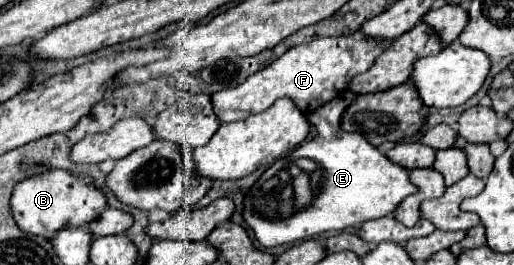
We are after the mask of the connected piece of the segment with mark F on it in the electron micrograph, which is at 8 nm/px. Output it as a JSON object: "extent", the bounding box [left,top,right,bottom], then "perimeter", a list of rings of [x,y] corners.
{"extent":[213,35,391,123],"perimeter":[[[345,35],[313,39],[311,43],[291,47],[271,65],[263,67],[255,75],[249,75],[241,85],[213,93],[213,111],[221,123],[231,123],[269,109],[281,97],[289,97],[299,107],[299,111],[311,113],[319,105],[335,99],[355,75],[365,73],[389,43],[391,41],[377,41],[363,35]]]}

